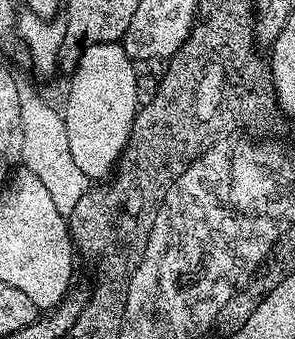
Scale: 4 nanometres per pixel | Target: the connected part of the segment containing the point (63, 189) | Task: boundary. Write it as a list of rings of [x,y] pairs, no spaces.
[[[23,79],[17,80],[18,103],[22,115],[22,155],[20,156],[23,168],[34,171],[38,179],[46,186],[50,194],[50,200],[54,207],[65,219],[74,211],[78,199],[86,195],[90,188],[90,178],[82,175],[78,163],[74,163],[74,155],[70,155],[70,139],[66,135],[66,117],[51,105],[44,101],[43,97],[36,94],[35,89],[27,85]]]

